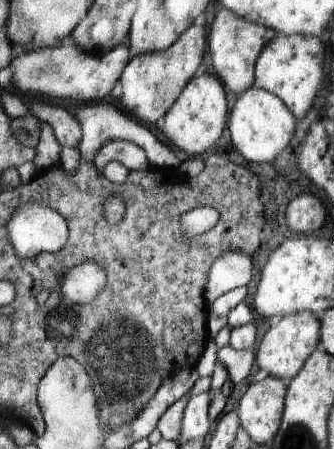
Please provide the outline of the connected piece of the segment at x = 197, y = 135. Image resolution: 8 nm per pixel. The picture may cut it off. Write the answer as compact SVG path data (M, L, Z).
M215 73L193 76L160 121L159 132L170 145L183 149L189 156L203 155L221 137L225 125L228 125L229 111L225 87Z

